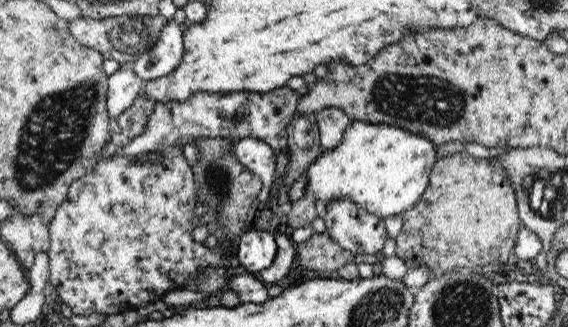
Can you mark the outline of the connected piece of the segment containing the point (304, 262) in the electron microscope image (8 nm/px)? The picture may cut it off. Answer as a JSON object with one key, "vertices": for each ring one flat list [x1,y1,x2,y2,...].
{"vertices":[[313,234,307,242,295,246,299,266,307,272,338,271,354,260,354,254,341,248,327,235]]}

